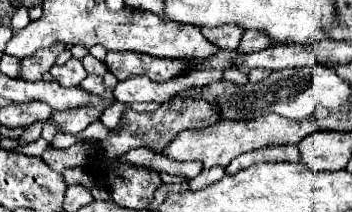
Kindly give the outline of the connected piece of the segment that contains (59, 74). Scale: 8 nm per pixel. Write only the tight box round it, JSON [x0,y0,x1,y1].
[50,58,86,86]

